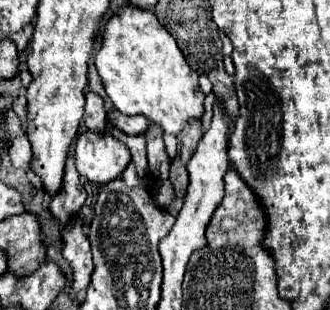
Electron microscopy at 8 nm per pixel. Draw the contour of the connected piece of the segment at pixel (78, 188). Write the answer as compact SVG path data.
M69 151L67 161L65 161L65 179L63 179L61 191L49 203L49 209L61 221L61 227L65 227L69 219L81 211L85 197L87 197L85 187L79 183L79 173L75 169L73 153Z

